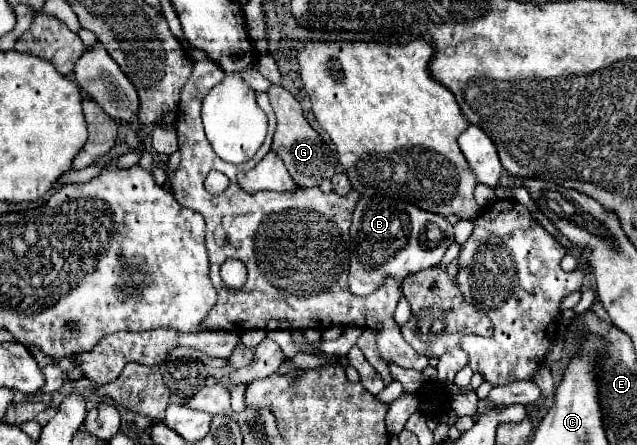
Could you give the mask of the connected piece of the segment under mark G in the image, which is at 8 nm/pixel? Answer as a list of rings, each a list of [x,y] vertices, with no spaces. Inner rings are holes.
[[[275,84],[267,90],[267,96],[277,116],[277,128],[275,128],[271,150],[275,150],[281,156],[293,182],[301,188],[311,188],[311,186],[317,186],[325,178],[333,178],[335,164],[337,164],[335,150],[309,126],[309,122],[303,116],[301,104],[283,86],[275,86]]]

